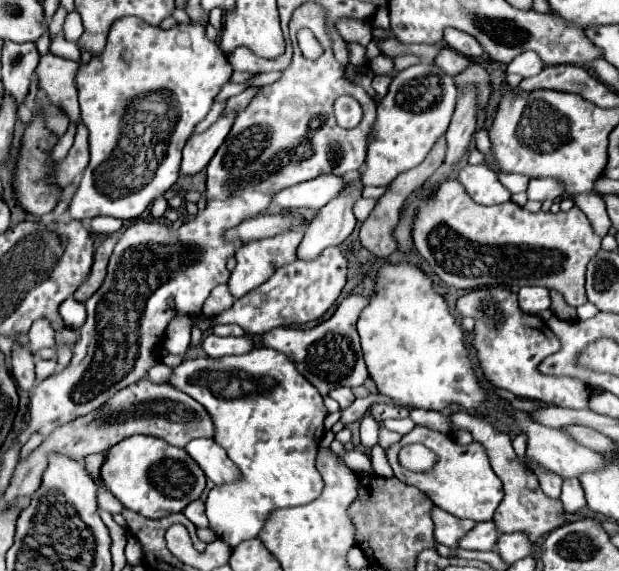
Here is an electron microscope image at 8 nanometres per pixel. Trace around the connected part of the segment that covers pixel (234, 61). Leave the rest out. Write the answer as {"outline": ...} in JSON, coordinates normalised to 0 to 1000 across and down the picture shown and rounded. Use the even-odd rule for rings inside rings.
{"outline":[[[462,72],[462,89],[446,103],[410,100],[410,93],[401,82],[381,82],[375,93],[368,93],[368,107],[378,117],[378,124],[397,124],[397,128],[459,124],[472,107],[472,82],[468,72]]]}

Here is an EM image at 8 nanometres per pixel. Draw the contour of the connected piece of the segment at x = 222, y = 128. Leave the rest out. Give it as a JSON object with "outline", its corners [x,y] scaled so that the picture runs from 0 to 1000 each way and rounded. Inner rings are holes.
{"outline":[[[368,194],[368,198],[355,201],[352,212],[346,219],[339,219],[330,233],[310,236],[304,243],[304,250],[294,264],[294,296],[291,296],[294,303],[313,306],[336,289],[336,282],[346,275],[349,261],[359,254],[359,247],[372,233],[378,205],[381,205],[381,194]]]}

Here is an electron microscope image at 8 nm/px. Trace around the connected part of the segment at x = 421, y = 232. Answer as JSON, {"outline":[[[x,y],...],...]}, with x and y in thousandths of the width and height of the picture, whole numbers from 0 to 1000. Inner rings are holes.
{"outline":[[[721,313],[711,324],[704,345],[675,366],[666,415],[672,440],[691,461],[695,475],[701,475],[711,485],[711,492],[717,492],[724,503],[759,510],[782,499],[814,499],[814,503],[876,499],[905,510],[924,538],[937,538],[947,531],[947,510],[943,510],[947,464],[969,440],[969,422],[973,422],[956,405],[947,377],[934,363],[905,373],[889,373],[889,370],[856,373],[827,352],[782,363],[763,352],[753,331],[737,313]]]}

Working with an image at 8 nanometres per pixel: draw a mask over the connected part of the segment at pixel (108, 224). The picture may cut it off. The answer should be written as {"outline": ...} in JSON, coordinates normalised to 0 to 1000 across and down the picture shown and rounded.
{"outline":[[[152,380],[145,391],[145,405],[149,408],[165,408],[165,412],[181,412],[191,408],[197,401],[197,384],[184,384],[184,380]]]}

